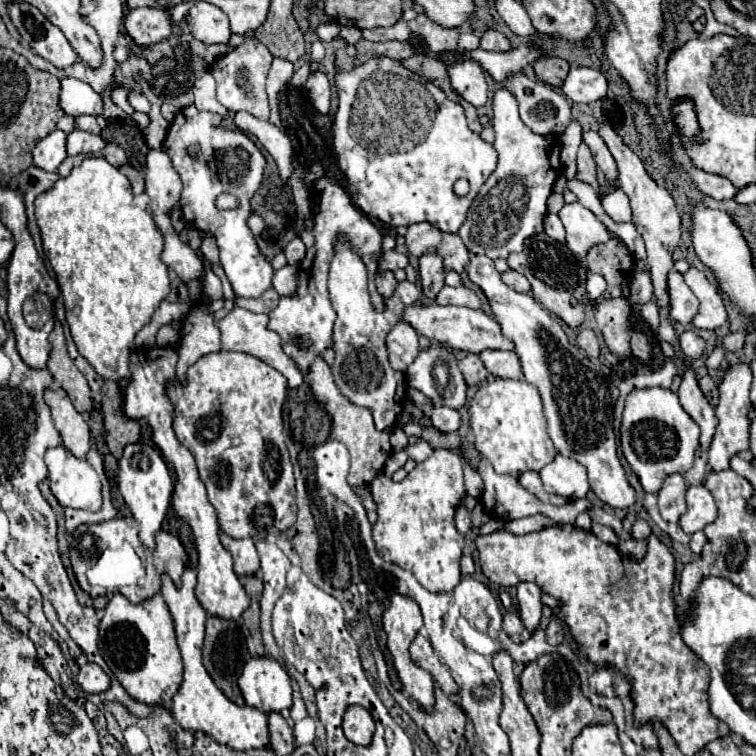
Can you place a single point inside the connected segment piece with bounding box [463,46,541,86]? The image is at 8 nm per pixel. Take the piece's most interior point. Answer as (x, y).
(501, 66)

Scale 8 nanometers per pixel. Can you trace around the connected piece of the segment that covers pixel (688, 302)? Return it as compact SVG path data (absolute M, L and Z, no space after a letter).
M671 270L667 274L667 296L669 296L669 318L683 326L691 324L699 300L683 282L683 276L677 270Z

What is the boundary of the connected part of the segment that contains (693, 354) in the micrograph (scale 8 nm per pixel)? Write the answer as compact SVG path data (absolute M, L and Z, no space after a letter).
M685 330L681 336L679 336L679 346L685 354L685 358L699 358L705 350L705 342L703 338L699 338L695 332L691 330Z

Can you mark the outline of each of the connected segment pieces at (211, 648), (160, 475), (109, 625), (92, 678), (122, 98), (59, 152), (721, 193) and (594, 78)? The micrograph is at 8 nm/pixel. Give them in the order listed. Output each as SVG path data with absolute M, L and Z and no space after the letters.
M207 618L207 634L205 634L205 644L203 644L203 664L209 672L209 676L213 678L213 682L217 684L217 688L235 704L243 706L243 696L241 690L237 686L237 680L241 676L243 666L249 660L249 652L245 646L245 638L243 632L239 630L237 622L227 622L227 620L219 620L219 618Z
M127 444L123 458L119 460L119 478L117 486L121 496L125 498L127 506L131 508L133 518L139 524L139 540L149 548L155 550L155 534L161 530L161 524L167 516L171 494L173 494L173 478L171 472L161 456L161 452L153 444Z
M115 594L99 624L99 652L127 694L149 708L163 706L167 694L175 696L183 682L183 662L175 642L173 620L161 594L143 604L131 604L125 596Z
M91 662L81 666L77 682L87 694L101 694L109 688L109 676L101 670L101 666L91 664Z
M115 86L113 90L111 90L111 100L121 108L121 110L125 110L125 114L133 114L135 110L129 106L129 102L127 102L127 90L123 88L123 86Z
M53 130L45 138L41 138L33 148L33 166L47 172L57 172L59 164L67 158L65 138L67 134L63 130Z
M691 168L689 170L689 180L691 184L705 196L713 198L713 200L725 200L725 198L733 198L737 188L723 176L715 176L715 174L707 174L699 168Z
M571 68L561 90L569 100L589 104L601 100L607 94L607 80L599 70Z

